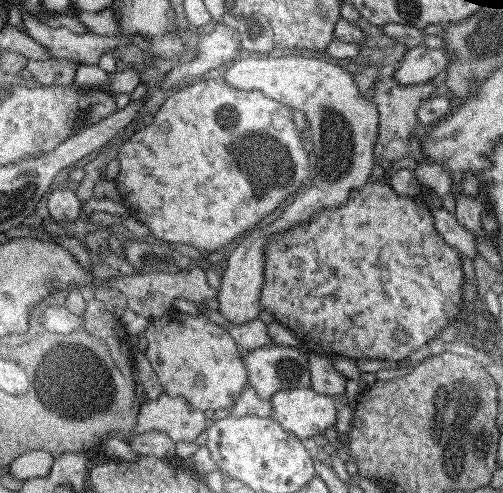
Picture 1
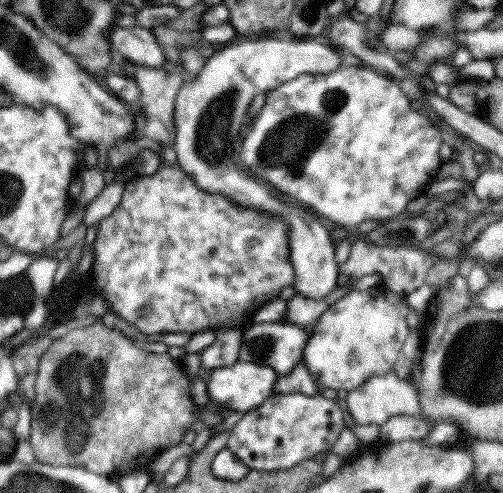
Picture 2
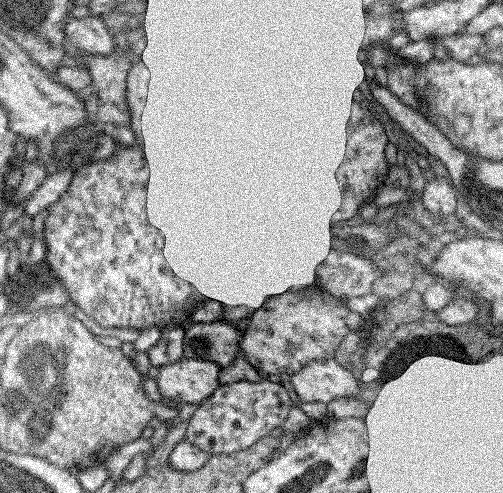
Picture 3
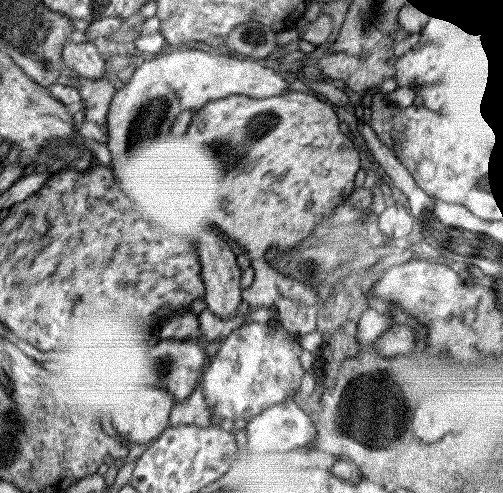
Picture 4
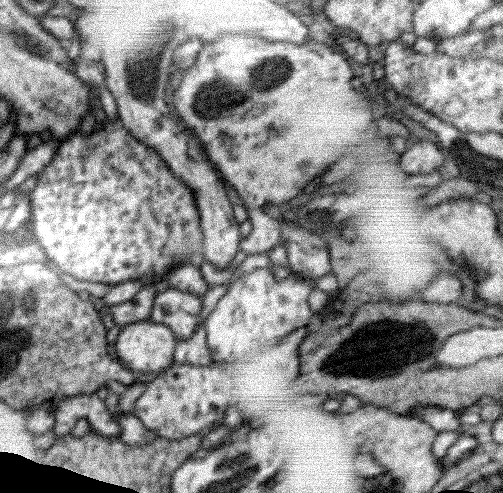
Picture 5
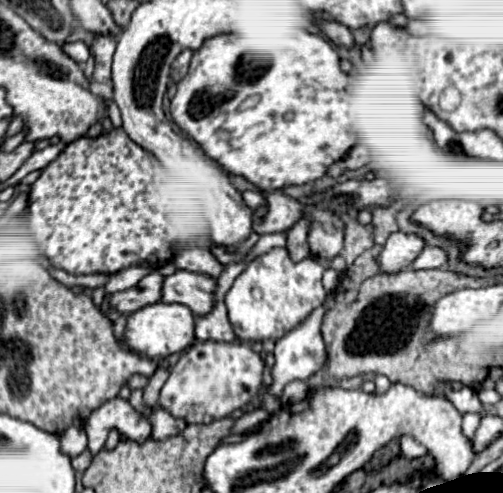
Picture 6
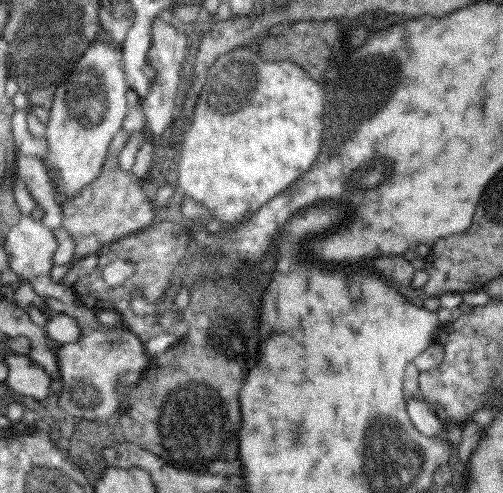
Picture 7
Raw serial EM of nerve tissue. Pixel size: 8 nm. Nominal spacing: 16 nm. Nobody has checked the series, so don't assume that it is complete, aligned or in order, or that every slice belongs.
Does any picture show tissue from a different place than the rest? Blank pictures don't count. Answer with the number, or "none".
7

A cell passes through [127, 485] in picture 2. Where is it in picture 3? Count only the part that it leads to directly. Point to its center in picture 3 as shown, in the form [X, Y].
[93, 478]

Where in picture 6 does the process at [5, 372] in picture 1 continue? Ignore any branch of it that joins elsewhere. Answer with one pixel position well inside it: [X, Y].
[459, 311]

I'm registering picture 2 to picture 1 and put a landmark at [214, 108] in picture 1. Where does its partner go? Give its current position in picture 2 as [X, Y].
[348, 92]

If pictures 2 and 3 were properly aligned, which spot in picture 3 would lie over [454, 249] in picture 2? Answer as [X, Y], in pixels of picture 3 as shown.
[409, 265]

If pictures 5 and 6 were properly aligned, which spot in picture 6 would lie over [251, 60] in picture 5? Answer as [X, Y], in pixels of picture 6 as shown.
[231, 56]

